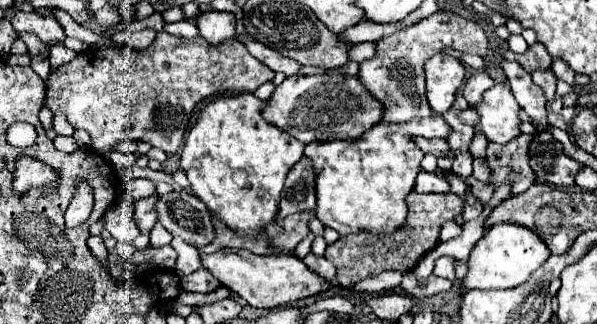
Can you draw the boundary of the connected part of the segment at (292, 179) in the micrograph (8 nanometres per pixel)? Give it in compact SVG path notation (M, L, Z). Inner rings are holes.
M301 158L287 174L285 188L281 192L277 224L293 212L313 212L315 210L315 170L309 158Z

